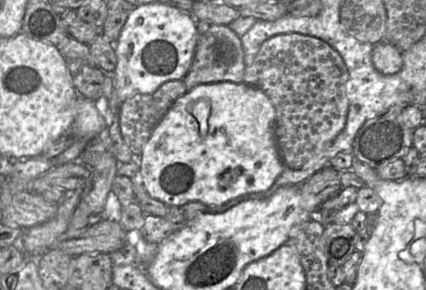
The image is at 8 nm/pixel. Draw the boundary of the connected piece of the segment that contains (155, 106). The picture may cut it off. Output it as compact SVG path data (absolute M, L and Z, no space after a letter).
M170 80L152 94L136 94L121 104L120 130L132 153L140 157L155 127L173 103L186 92L183 80Z

